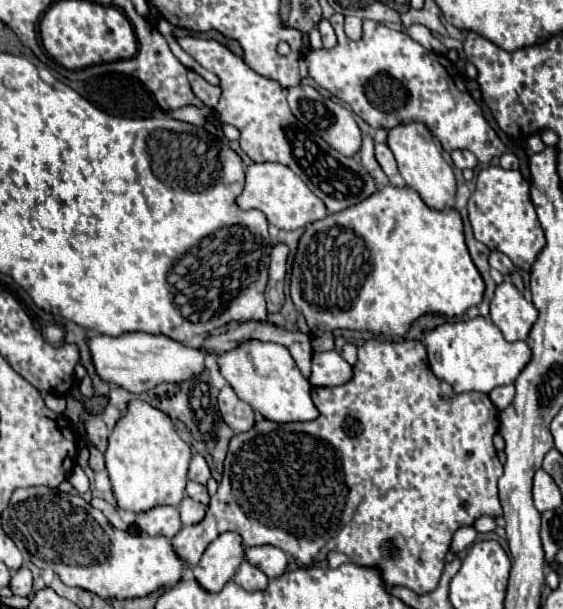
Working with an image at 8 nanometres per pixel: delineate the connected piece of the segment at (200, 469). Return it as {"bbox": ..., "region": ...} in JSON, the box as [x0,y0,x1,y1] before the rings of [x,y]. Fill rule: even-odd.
{"bbox":[189,454,211,484],"region":[[[195,454],[191,460],[191,466],[189,466],[189,480],[195,480],[199,484],[207,484],[209,478],[211,478],[211,472],[209,472],[205,458],[201,454]]]}

